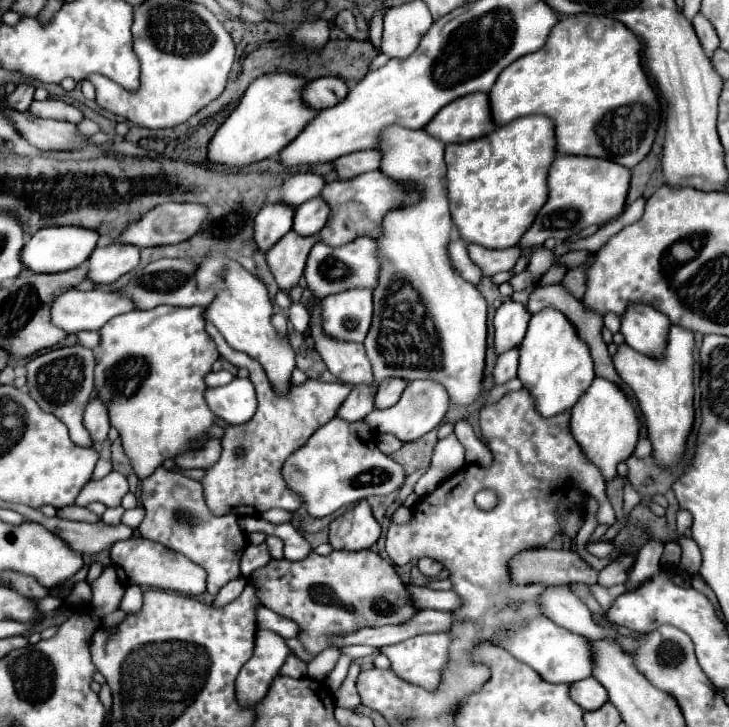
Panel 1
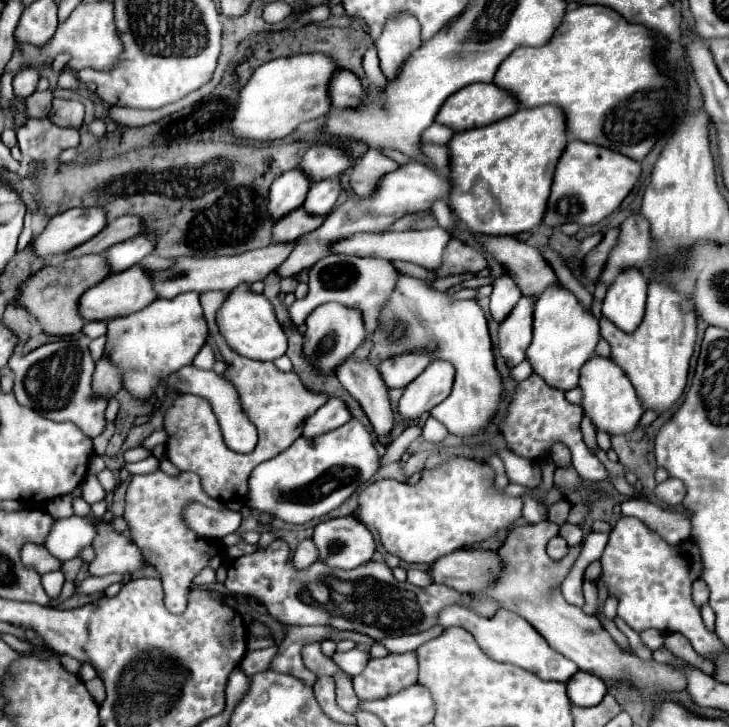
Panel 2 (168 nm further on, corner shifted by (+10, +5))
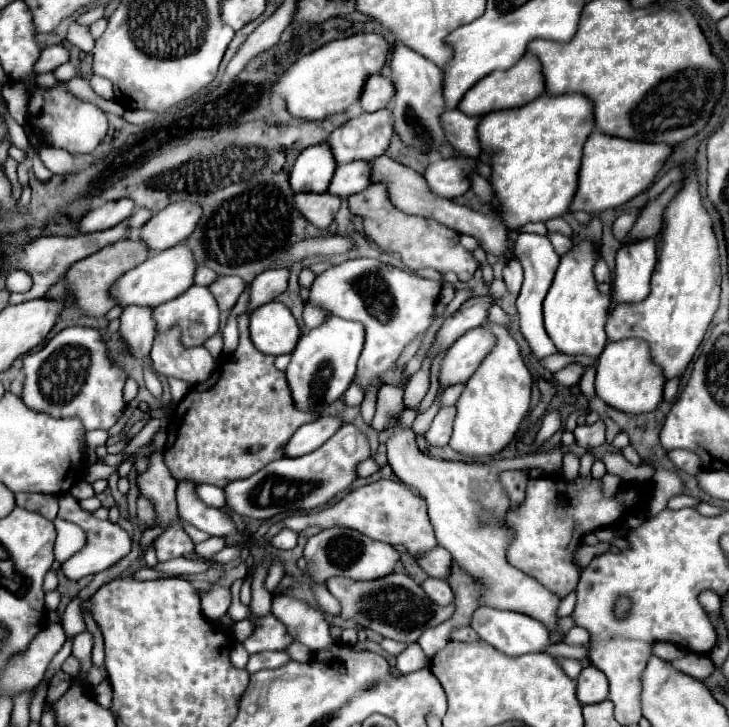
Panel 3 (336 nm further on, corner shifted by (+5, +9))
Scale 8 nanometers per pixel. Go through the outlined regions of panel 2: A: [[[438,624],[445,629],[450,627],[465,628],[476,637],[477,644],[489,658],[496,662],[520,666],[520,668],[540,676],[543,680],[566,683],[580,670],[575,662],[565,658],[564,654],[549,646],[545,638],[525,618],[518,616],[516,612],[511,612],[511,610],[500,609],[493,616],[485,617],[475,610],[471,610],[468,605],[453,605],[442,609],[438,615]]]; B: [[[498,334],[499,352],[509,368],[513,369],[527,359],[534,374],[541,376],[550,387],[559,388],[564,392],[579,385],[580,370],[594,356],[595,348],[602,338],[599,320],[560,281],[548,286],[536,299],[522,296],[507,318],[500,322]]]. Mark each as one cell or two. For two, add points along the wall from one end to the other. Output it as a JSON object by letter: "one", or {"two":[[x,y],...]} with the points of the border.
{"A":"one","B":{"two":[[536,299],[532,312],[532,340],[525,349],[526,358]]}}

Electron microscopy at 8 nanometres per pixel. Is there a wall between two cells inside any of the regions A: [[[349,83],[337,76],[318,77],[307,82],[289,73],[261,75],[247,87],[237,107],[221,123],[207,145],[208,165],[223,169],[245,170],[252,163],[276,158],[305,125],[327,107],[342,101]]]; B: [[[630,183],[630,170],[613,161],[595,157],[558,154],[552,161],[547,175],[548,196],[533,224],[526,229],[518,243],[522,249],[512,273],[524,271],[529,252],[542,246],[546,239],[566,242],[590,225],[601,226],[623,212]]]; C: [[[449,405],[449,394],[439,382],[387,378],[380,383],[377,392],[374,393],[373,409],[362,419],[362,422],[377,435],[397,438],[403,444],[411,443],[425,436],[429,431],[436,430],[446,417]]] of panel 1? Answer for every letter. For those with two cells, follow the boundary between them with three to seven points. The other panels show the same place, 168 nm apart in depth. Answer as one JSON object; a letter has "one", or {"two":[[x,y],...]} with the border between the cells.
{"A":{"two":[[307,82],[300,91],[301,99],[316,112]]},"B":"one","C":{"two":[[408,381],[399,398],[393,404],[386,408],[373,409]]}}

